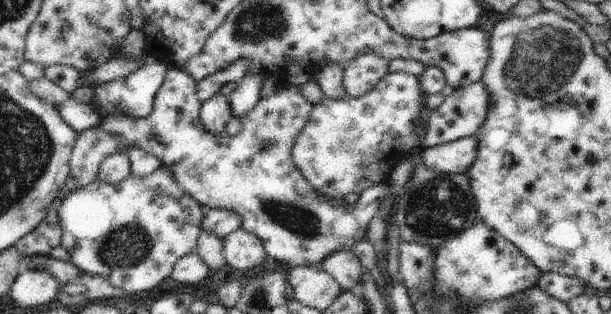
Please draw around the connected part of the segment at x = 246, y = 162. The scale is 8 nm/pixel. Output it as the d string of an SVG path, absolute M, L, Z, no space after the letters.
M170 68L156 93L153 111L146 118L134 118L120 109L106 116L98 114L100 119L98 126L78 133L69 160L68 180L50 205L49 214L43 218L42 224L17 242L16 248L24 257L50 255L52 250L61 244L63 230L58 209L63 200L70 193L94 182L100 165L106 157L120 152L128 154L132 147L139 147L158 158L161 166L172 173L178 186L205 210L224 209L238 213L241 216L241 227L262 241L267 256L270 256L274 262L288 264L289 270L301 266L322 268L323 261L333 252L350 251L352 246L365 238L371 218L380 212L381 202L390 193L396 194L398 188L388 186L386 180L367 188L360 194L358 202L349 205L344 199L324 197L305 180L291 155L296 139L304 130L313 107L302 96L300 86L284 87L276 90L272 96L260 99L248 114L238 119L242 123L242 130L234 136L230 133L210 134L199 117L202 105L198 100L197 82L186 71Z

